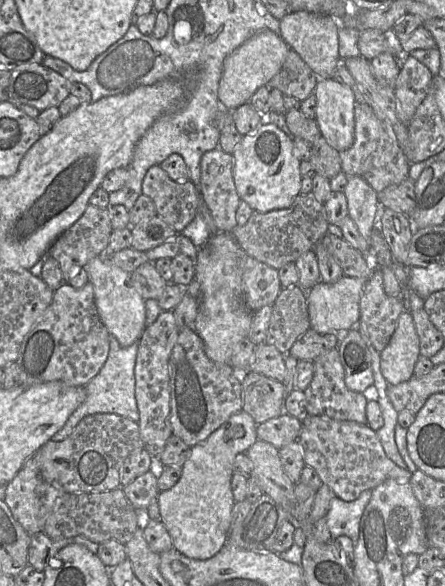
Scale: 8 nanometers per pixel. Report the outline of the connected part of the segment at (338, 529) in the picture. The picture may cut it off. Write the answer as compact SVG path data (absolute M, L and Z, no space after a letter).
M365 490L356 500L350 502L338 497L334 497L331 500L326 521L334 540L339 536L345 535L353 542L357 542L360 520L371 495L372 490Z

